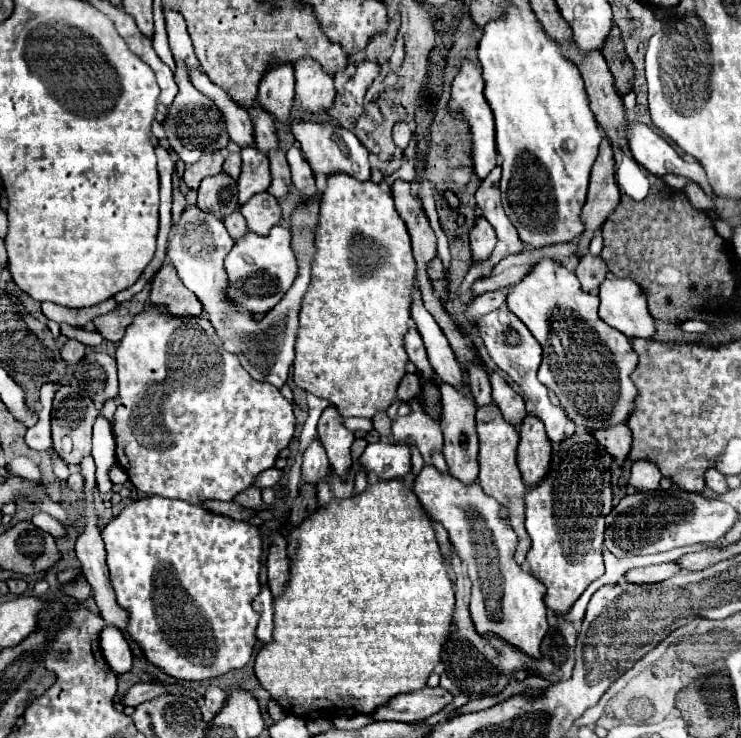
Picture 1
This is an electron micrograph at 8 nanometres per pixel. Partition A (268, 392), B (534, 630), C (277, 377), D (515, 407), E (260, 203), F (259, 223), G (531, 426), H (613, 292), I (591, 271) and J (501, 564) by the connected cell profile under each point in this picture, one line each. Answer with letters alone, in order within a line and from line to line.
A
B J
C
D
E F
G
H
I

